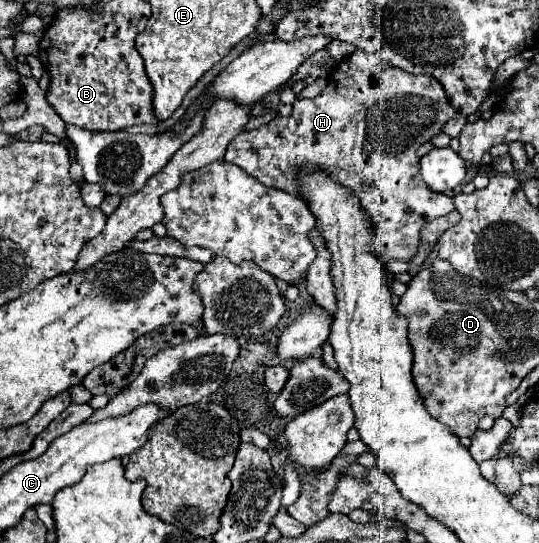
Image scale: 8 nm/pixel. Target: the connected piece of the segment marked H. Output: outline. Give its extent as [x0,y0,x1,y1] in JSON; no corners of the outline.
[224,50,458,264]

